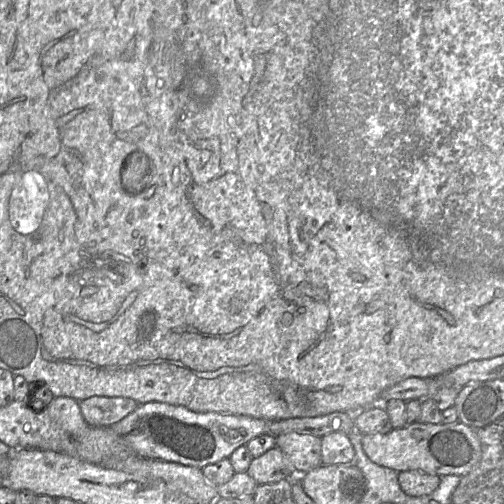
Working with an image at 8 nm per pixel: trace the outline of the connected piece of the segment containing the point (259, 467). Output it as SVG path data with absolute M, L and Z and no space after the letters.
M274 447L253 458L246 472L258 485L294 479L296 473L280 448Z

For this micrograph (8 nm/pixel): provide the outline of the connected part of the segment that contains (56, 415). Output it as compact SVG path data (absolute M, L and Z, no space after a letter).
M54 397L45 408L50 417L62 426L71 439L72 435L78 435L78 432L89 427L80 412L77 400L68 397Z

